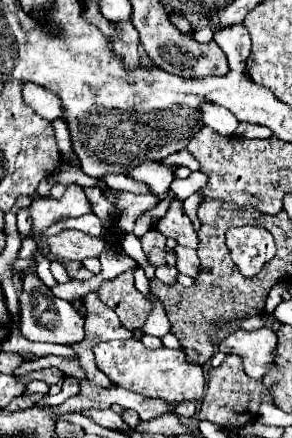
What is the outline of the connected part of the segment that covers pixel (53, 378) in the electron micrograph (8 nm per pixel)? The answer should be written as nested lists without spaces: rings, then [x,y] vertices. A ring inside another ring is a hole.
[[[50,367],[50,369],[40,369],[40,371],[32,371],[30,375],[26,375],[26,377],[22,377],[20,381],[24,383],[24,385],[28,385],[30,381],[44,381],[44,383],[48,383],[48,385],[54,385],[54,383],[58,383],[60,379],[62,379],[62,373],[56,369],[56,367]]]

